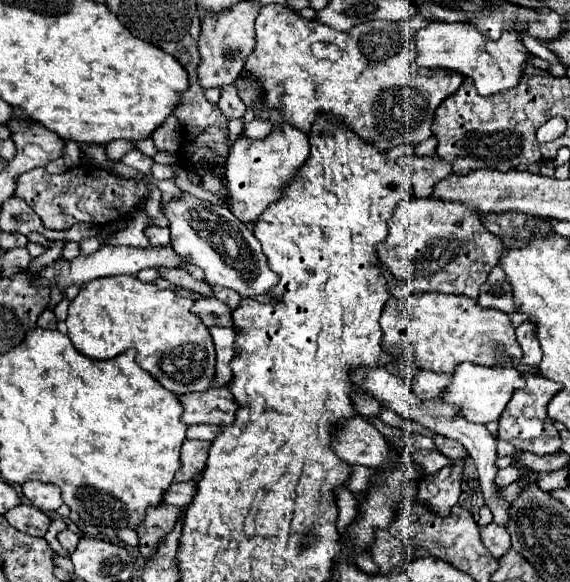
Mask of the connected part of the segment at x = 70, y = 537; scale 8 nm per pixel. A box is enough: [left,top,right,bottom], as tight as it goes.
[57,530,79,554]

